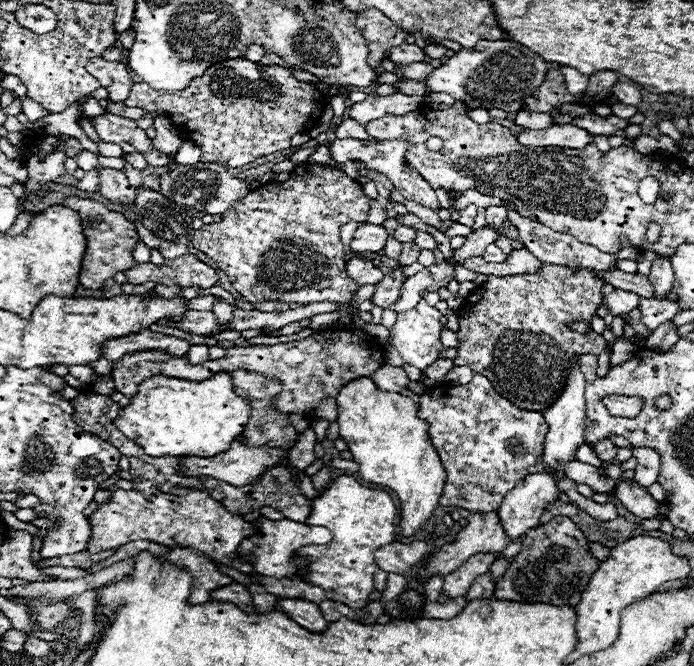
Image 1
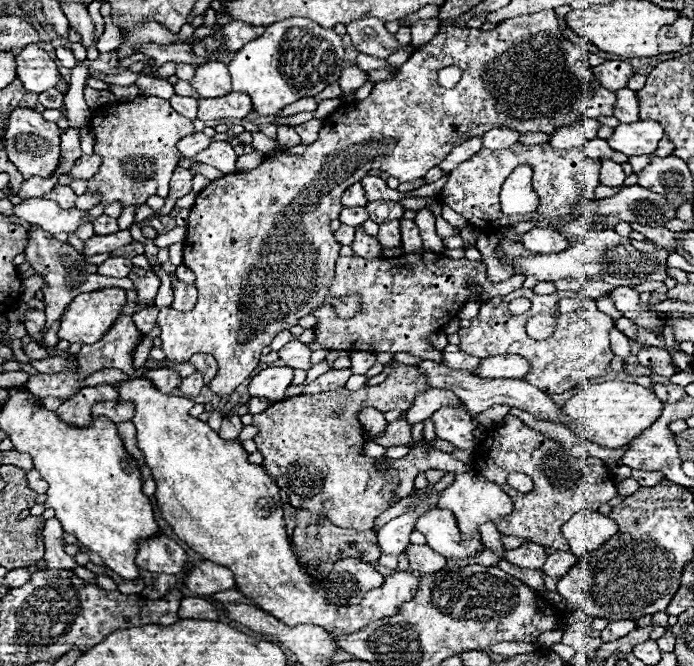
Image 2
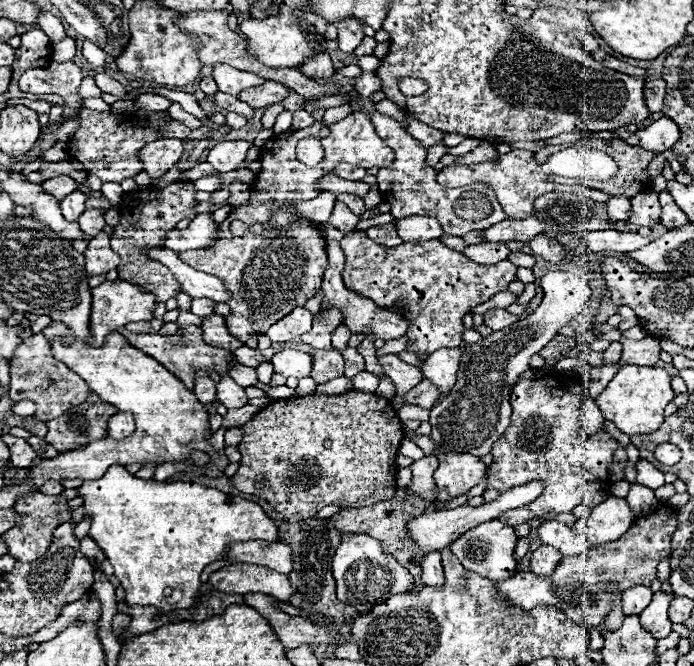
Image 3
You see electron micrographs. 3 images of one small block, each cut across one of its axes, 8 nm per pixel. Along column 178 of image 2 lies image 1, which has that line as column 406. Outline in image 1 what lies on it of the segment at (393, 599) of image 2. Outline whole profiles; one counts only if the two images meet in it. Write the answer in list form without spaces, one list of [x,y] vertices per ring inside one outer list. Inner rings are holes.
[[[358,378],[358,380],[352,380],[348,386],[344,386],[336,396],[336,404],[338,404],[336,422],[340,426],[340,436],[348,442],[348,450],[352,452],[354,462],[358,462],[360,466],[358,474],[366,482],[382,484],[394,490],[396,496],[400,498],[402,534],[406,538],[418,534],[422,526],[432,518],[432,512],[438,506],[438,500],[444,490],[444,480],[446,480],[446,470],[430,442],[428,422],[418,418],[418,404],[412,398],[402,396],[398,392],[376,390],[376,384],[370,378]]]

